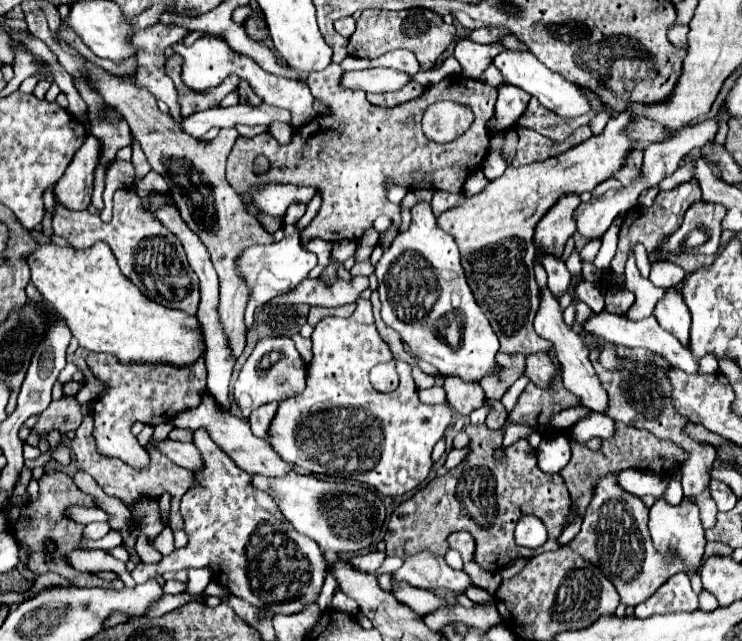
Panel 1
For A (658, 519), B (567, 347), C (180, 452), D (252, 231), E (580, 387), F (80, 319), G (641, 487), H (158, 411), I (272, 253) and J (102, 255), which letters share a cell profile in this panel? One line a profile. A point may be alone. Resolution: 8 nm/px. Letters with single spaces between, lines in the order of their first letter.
A
B E
C
D
F J
G
H
I

